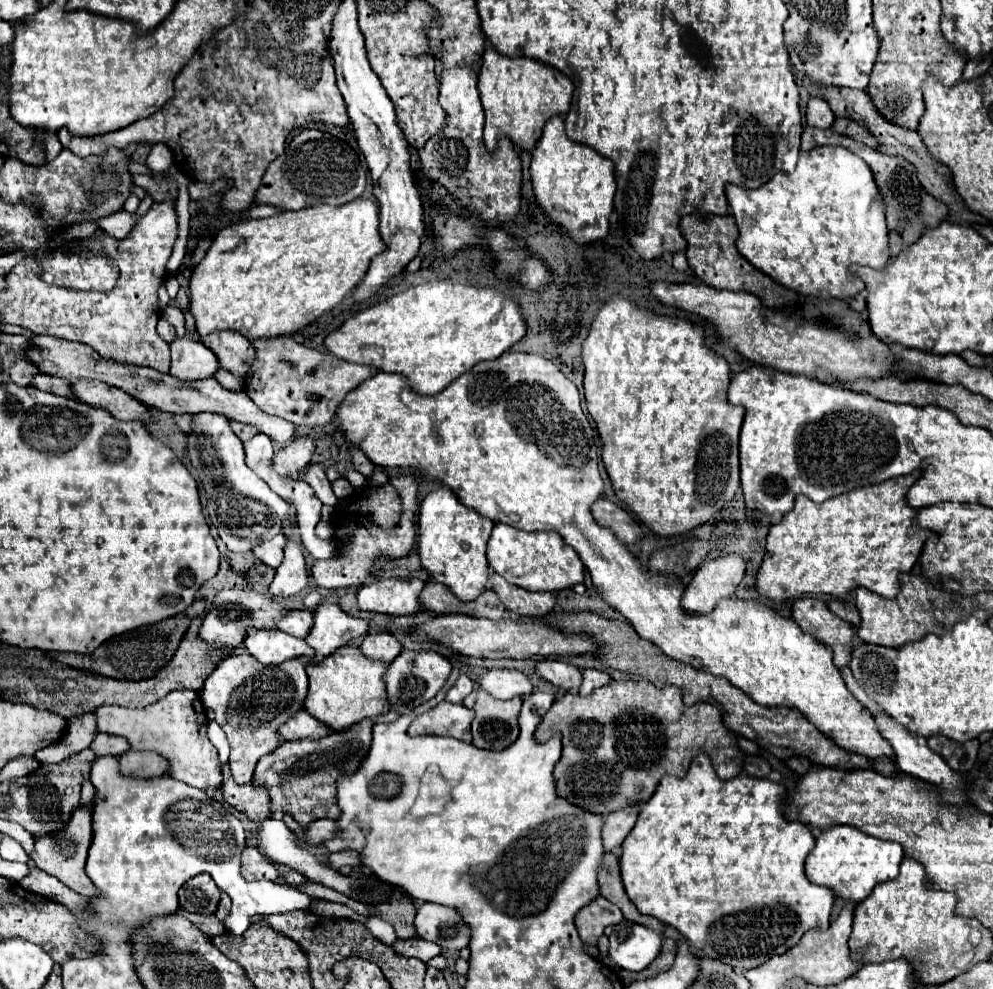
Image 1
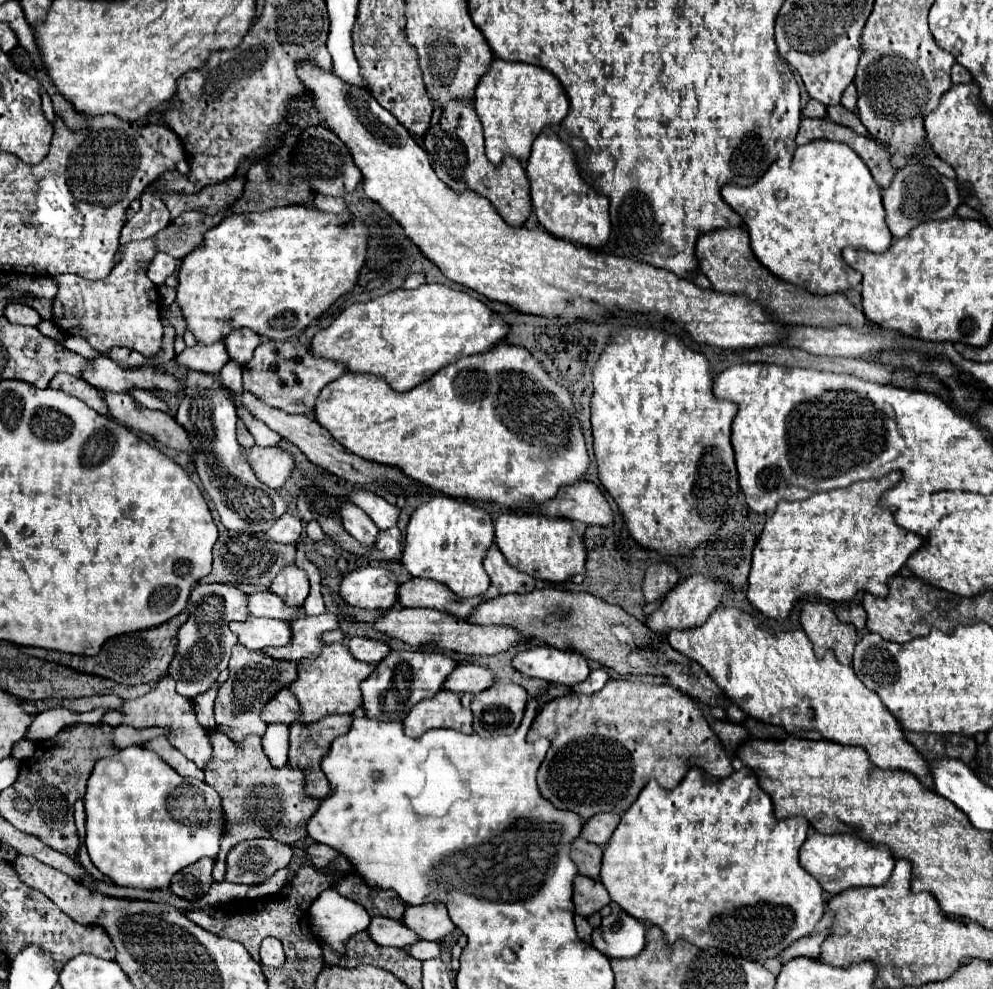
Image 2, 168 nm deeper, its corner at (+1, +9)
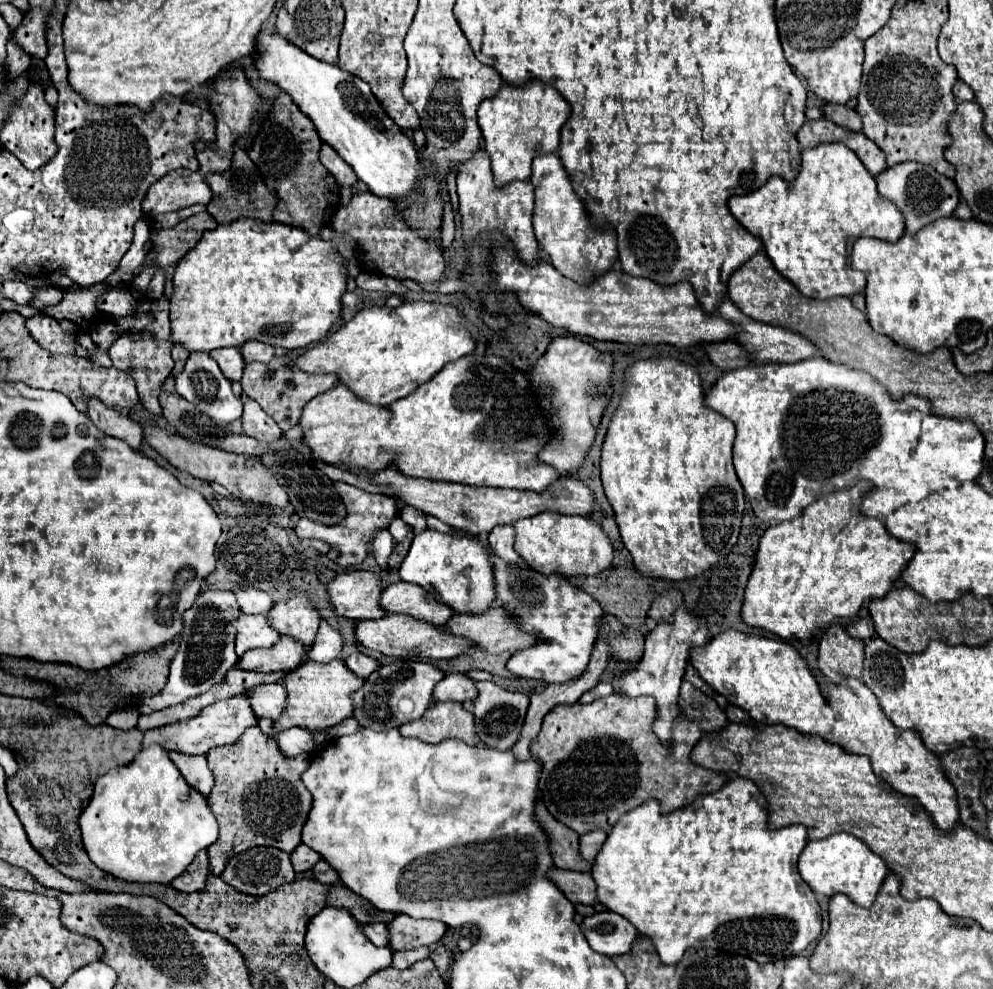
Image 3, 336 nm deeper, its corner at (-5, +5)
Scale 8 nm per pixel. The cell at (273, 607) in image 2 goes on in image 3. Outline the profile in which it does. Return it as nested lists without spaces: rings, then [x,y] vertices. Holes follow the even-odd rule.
[[[237,585],[237,587],[233,587],[231,591],[235,593],[237,603],[239,603],[239,609],[241,609],[243,613],[251,613],[251,615],[263,613],[263,615],[267,615],[269,609],[273,607],[271,597],[267,597],[267,593],[255,589],[255,587],[239,587],[239,585]]]

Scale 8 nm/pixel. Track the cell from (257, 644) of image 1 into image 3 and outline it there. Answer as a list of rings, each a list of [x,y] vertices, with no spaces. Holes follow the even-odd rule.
[[[241,613],[239,619],[233,621],[233,627],[237,629],[235,635],[235,651],[241,657],[247,649],[257,647],[273,647],[279,641],[279,633],[269,627],[265,615],[245,615]]]

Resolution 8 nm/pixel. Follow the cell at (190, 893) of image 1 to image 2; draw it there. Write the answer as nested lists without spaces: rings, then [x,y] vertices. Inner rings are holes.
[[[205,857],[205,859],[199,859],[197,863],[181,869],[173,881],[171,881],[171,891],[183,899],[189,899],[189,901],[199,901],[207,891],[209,887],[213,885],[213,879],[211,879],[211,869],[213,869],[213,859]]]

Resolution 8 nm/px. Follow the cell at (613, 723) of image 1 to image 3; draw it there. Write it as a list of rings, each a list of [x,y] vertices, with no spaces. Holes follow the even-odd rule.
[[[613,693],[587,705],[557,705],[545,715],[531,753],[543,767],[541,799],[557,821],[579,835],[595,829],[609,833],[623,813],[647,799],[657,799],[661,811],[671,813],[691,805],[697,795],[709,795],[727,783],[727,775],[703,769],[689,759],[693,745],[703,735],[699,723],[679,715],[673,723],[671,747],[663,747],[651,729],[655,709],[653,697],[629,699]]]

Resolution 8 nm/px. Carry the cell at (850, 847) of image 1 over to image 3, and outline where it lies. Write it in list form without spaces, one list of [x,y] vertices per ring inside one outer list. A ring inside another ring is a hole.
[[[835,833],[821,841],[809,841],[799,859],[799,873],[815,893],[825,897],[843,893],[861,907],[873,905],[879,887],[887,875],[885,861],[881,861],[863,841],[847,833]]]

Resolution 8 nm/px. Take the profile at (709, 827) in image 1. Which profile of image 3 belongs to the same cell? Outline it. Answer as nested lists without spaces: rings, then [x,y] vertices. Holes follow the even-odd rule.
[[[735,777],[735,779],[727,781],[719,791],[715,791],[711,795],[697,797],[689,807],[677,809],[675,813],[669,813],[669,815],[659,813],[659,803],[655,803],[655,799],[649,799],[647,803],[627,811],[619,819],[619,823],[615,823],[607,841],[603,843],[601,851],[597,853],[597,857],[593,861],[591,875],[597,883],[599,903],[605,905],[609,911],[615,911],[615,913],[623,915],[639,933],[647,935],[651,939],[651,943],[655,945],[655,951],[657,951],[659,959],[665,965],[679,963],[685,949],[689,949],[689,947],[695,947],[695,949],[711,947],[711,949],[751,957],[757,963],[773,963],[777,959],[787,959],[787,957],[799,955],[811,941],[815,941],[821,935],[819,903],[815,899],[815,893],[803,881],[803,877],[799,875],[799,869],[797,869],[797,859],[799,859],[805,843],[807,843],[807,827],[803,827],[803,825],[789,825],[789,827],[775,829],[775,831],[767,829],[767,801],[765,801],[765,797],[759,793],[757,785],[753,785],[751,781],[747,781],[743,777]]]

